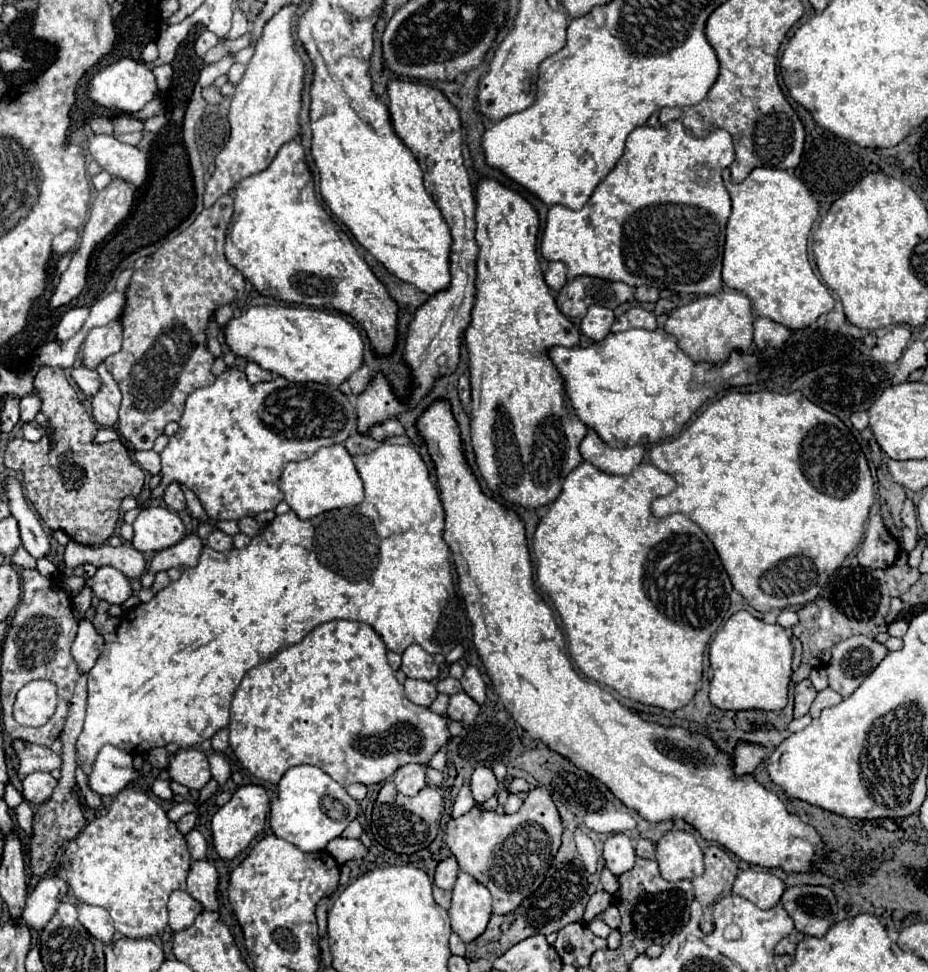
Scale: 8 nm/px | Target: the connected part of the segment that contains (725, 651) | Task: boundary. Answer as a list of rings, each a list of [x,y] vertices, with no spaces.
[[[741,610],[717,632],[709,648],[713,670],[709,700],[721,710],[783,710],[793,673],[791,632],[779,624],[767,624]]]

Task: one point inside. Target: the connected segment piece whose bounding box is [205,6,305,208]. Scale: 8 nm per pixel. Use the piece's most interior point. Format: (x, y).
(264, 114)

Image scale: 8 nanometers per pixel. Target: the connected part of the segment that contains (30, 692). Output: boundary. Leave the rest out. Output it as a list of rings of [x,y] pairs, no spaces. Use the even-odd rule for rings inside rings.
[[[49,680],[25,684],[15,700],[13,716],[23,726],[43,726],[57,706],[57,687]]]

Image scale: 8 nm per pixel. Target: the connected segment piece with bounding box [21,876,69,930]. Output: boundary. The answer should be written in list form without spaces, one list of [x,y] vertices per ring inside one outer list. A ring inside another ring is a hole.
[[[45,876],[39,880],[39,884],[33,888],[33,894],[27,896],[25,908],[23,908],[23,920],[29,924],[29,928],[43,928],[51,916],[55,914],[55,908],[63,900],[63,896],[69,892],[69,884],[59,876]]]

